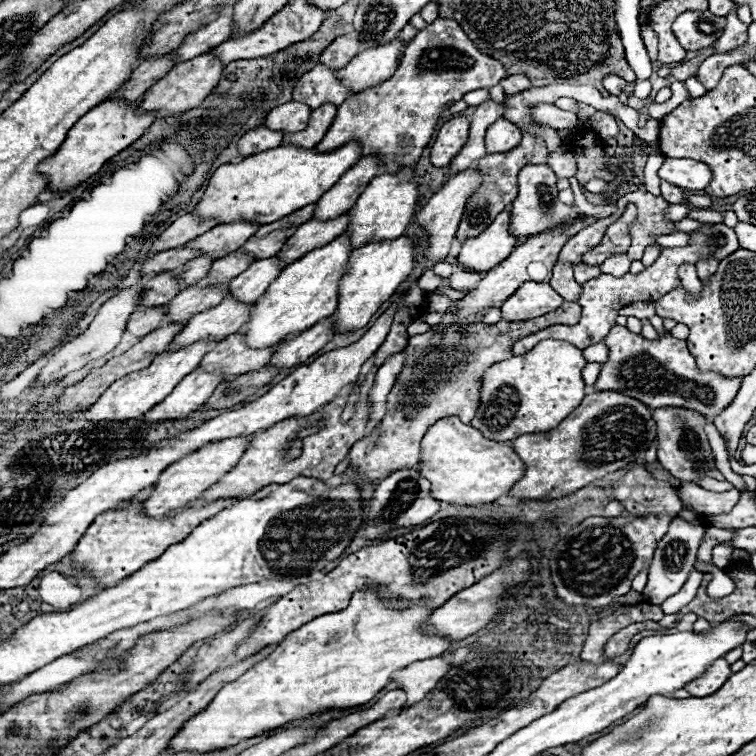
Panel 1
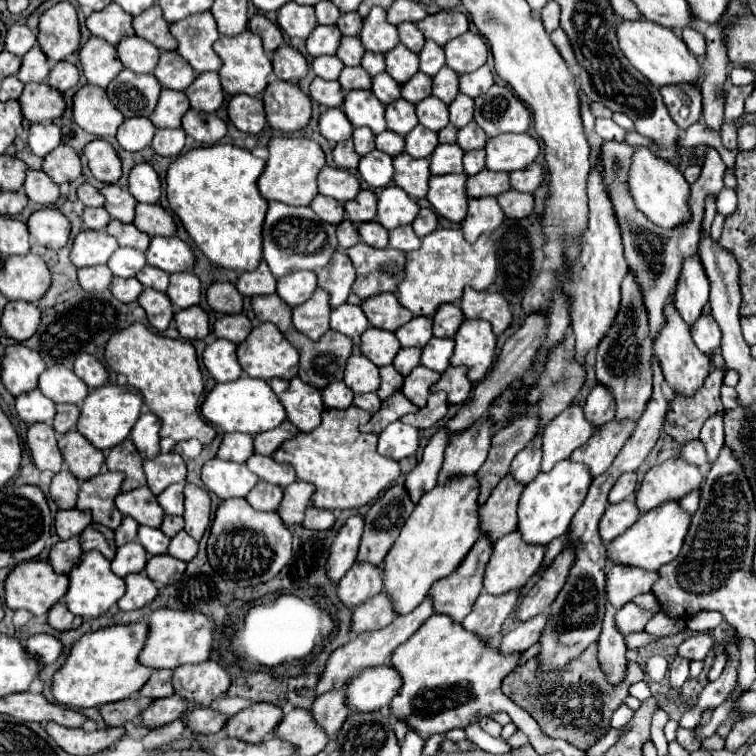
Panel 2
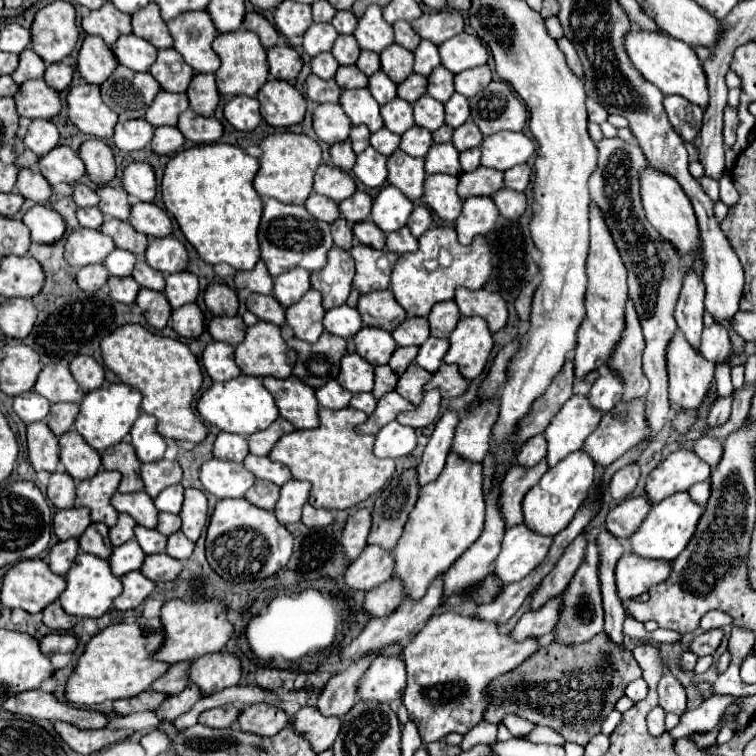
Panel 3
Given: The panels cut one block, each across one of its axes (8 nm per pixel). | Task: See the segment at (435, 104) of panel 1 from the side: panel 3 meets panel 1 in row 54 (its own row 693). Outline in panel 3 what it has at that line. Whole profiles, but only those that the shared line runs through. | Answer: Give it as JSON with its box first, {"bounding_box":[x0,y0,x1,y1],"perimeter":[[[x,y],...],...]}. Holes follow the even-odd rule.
{"bounding_box":[402,610,538,744],"perimeter":[[[452,610],[434,614],[428,624],[402,648],[402,660],[406,664],[406,690],[402,704],[406,706],[410,720],[418,726],[418,734],[424,744],[436,742],[450,732],[466,734],[482,718],[488,700],[484,696],[488,684],[522,664],[538,650],[538,642],[528,638],[514,642],[510,634],[500,634],[500,628],[492,622],[462,616]]]}

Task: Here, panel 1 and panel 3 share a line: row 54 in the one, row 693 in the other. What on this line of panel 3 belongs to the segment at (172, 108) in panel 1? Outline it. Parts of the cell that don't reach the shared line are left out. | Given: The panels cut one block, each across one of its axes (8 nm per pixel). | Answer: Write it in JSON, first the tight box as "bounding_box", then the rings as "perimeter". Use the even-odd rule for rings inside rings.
{"bounding_box":[188,652,240,696],"perimeter":[[[224,652],[202,656],[188,668],[188,680],[200,688],[202,696],[210,696],[224,688],[236,686],[240,676],[240,658]]]}

